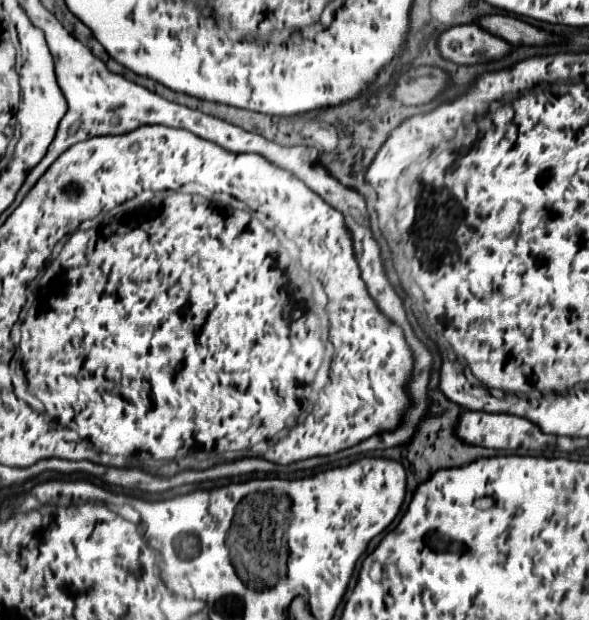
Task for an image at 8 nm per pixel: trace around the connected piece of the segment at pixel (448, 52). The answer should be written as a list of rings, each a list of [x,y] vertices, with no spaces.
[[[463,24],[445,30],[437,40],[437,48],[445,60],[455,64],[491,62],[511,50],[505,40],[481,30],[477,24]]]

